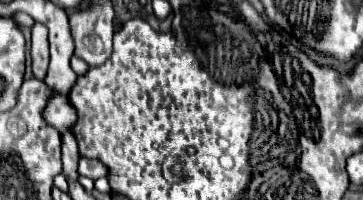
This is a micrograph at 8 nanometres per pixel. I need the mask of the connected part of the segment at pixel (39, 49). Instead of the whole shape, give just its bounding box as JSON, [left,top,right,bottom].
[30,23,50,79]

